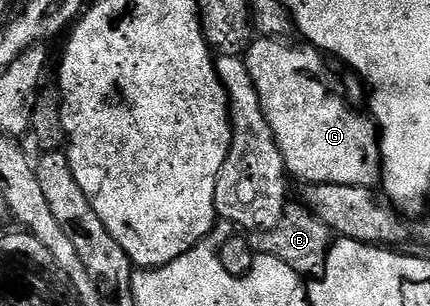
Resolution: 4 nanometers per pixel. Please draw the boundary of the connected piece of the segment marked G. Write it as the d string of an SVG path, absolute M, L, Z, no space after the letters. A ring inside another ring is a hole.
M259 36L251 40L250 48L244 54L244 60L248 67L248 75L252 75L252 83L260 95L260 103L264 115L268 119L268 127L272 127L272 135L280 147L280 155L286 164L286 172L306 185L319 185L320 183L332 183L333 185L364 185L374 187L379 184L382 172L382 151L380 148L380 130L373 120L365 112L353 113L346 104L347 98L340 92L339 86L334 85L330 78L330 69L326 66L327 58L319 50L313 47L298 45L286 45L285 40L273 37ZM302 68L306 73L314 77L314 85L326 92L323 99L320 94L314 93L310 97L310 105L314 110L302 117Z

